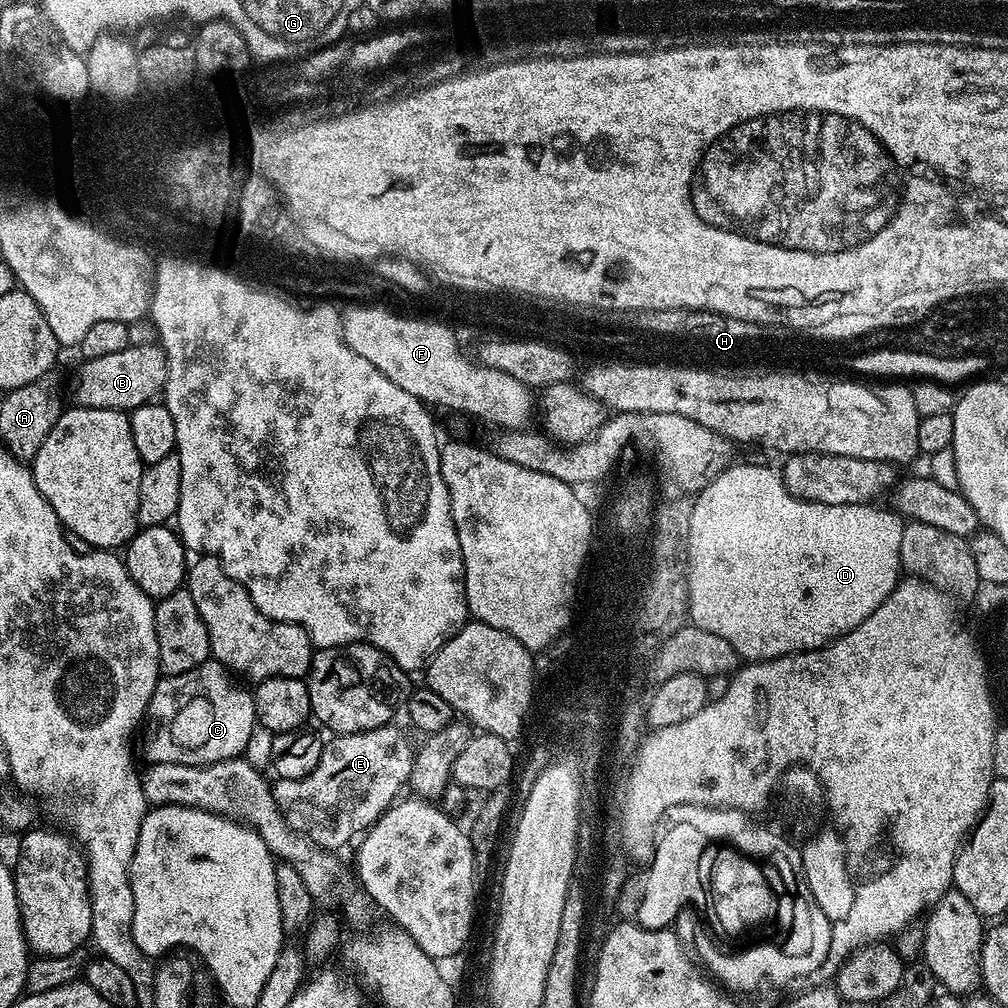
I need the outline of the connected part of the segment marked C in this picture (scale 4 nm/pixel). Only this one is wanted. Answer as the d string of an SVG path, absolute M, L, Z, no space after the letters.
M209 658L202 666L198 666L194 670L190 670L186 674L178 674L177 676L164 676L158 683L154 694L148 703L148 711L146 719L142 724L142 736L144 732L144 756L148 764L157 764L158 762L178 762L179 764L213 764L214 762L222 762L223 760L235 760L243 757L244 752L248 748L248 743L252 740L252 731L257 731L258 721L256 719L256 701L253 693L248 692L244 688L239 688L235 684L233 673L229 672L224 665Z

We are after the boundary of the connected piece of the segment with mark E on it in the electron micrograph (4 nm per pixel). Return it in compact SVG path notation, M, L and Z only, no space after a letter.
M395 726L368 729L360 733L333 735L321 750L314 770L297 780L277 779L272 784L272 794L286 822L310 842L320 848L340 850L343 844L355 841L365 830L375 824L382 813L397 803L400 791L405 791L410 772L416 761L414 744L411 744Z

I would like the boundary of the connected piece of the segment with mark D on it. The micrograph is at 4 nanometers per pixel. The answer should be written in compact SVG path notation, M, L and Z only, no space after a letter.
M736 462L718 473L704 486L695 497L690 514L690 530L688 531L688 563L686 565L686 583L688 586L688 616L691 623L702 630L710 630L710 634L718 634L718 638L726 638L730 646L748 662L775 660L778 656L791 656L794 652L813 652L816 648L826 648L832 641L845 636L850 630L862 626L892 591L896 589L902 576L900 566L900 547L902 546L903 519L897 518L891 511L882 512L867 504L847 504L846 506L830 506L809 500L799 500L791 496L784 485L784 477L775 467L748 465Z

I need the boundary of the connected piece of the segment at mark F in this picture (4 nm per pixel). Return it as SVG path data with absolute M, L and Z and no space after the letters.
M350 306L342 312L344 343L370 366L378 366L394 386L402 386L406 394L424 401L425 405L437 404L452 412L465 412L477 416L488 424L497 424L500 430L524 430L532 416L533 389L527 384L510 378L510 374L486 368L467 360L456 349L456 340L444 324L436 320L415 320L412 316L399 316L376 306Z

